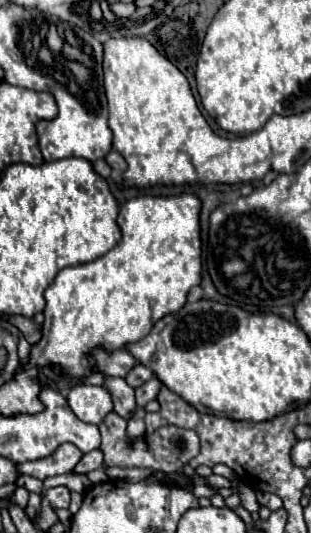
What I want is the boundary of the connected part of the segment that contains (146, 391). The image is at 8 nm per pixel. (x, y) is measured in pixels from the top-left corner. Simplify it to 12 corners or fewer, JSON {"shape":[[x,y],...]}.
{"shape":[[157,377],[135,389],[137,407],[153,401],[159,393],[161,381]]}

